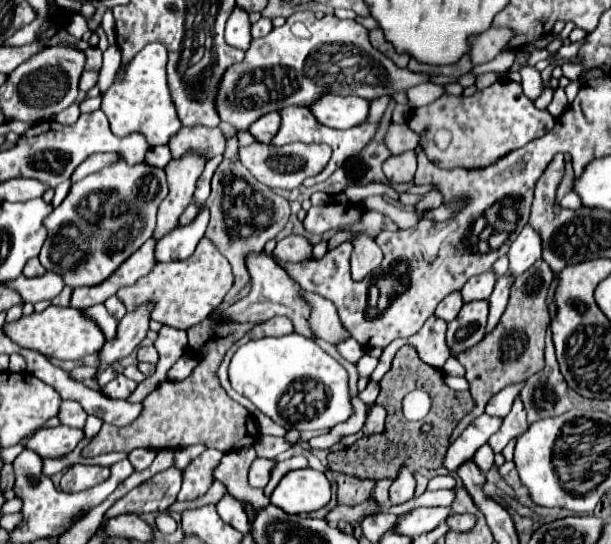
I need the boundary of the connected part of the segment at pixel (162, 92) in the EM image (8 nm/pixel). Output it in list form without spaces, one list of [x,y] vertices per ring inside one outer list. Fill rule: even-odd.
[[[160,43],[146,45],[126,67],[124,79],[116,79],[104,95],[102,95],[102,111],[106,113],[112,133],[118,137],[124,137],[132,131],[140,131],[146,141],[154,145],[166,145],[168,139],[180,129],[180,121],[176,117],[174,103],[170,99],[168,89],[162,85],[166,83],[166,61],[168,53],[166,47]]]

